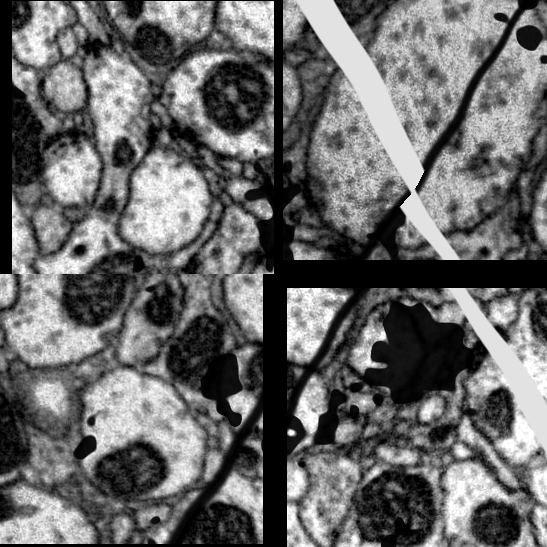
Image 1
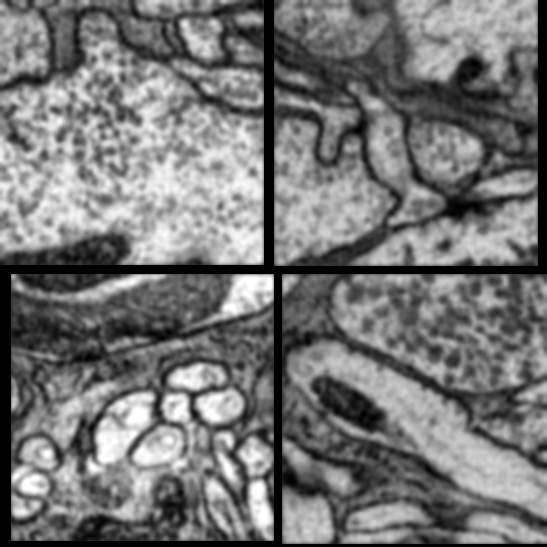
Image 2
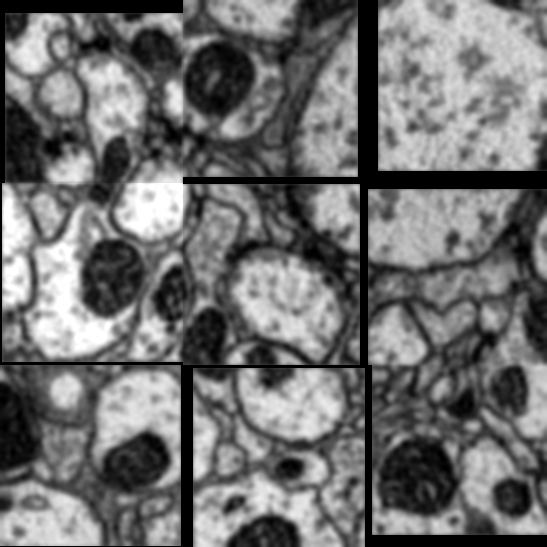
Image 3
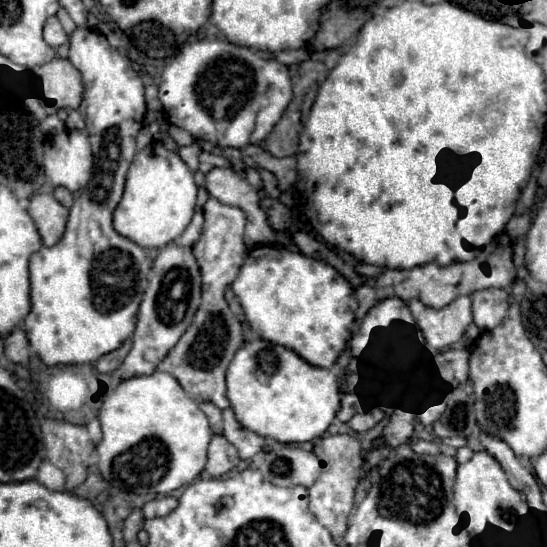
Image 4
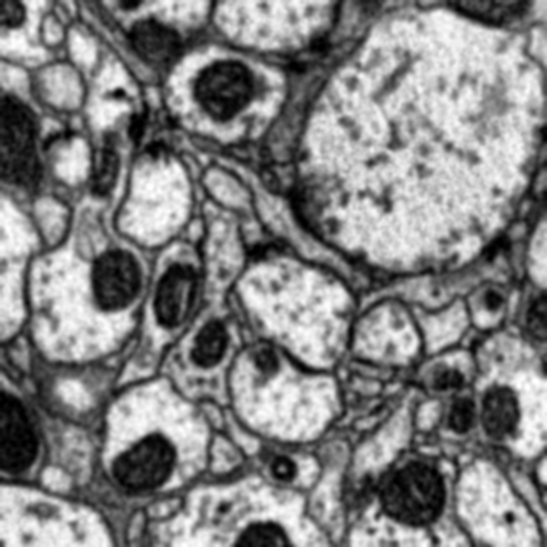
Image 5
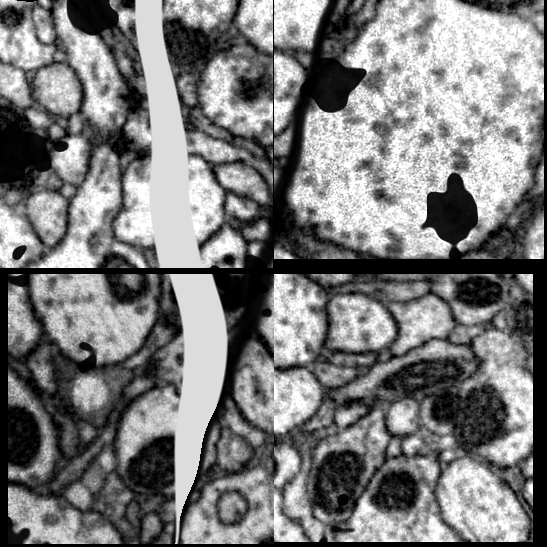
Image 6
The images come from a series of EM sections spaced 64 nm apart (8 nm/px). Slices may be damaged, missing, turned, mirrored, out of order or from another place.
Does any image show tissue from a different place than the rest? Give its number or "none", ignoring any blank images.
2

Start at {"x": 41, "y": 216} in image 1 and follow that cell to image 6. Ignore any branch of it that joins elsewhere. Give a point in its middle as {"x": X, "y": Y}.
{"x": 47, "y": 212}

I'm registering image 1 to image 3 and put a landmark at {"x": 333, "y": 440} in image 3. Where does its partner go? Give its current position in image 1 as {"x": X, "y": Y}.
{"x": 313, "y": 455}

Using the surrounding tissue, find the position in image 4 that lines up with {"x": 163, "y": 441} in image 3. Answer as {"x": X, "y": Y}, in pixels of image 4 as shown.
{"x": 165, "y": 443}

